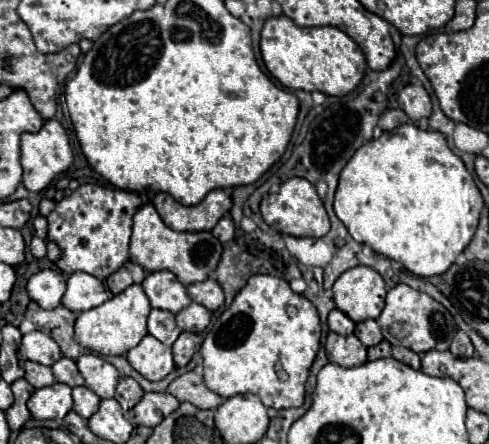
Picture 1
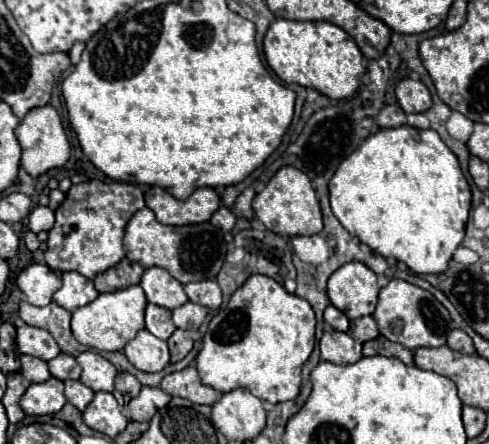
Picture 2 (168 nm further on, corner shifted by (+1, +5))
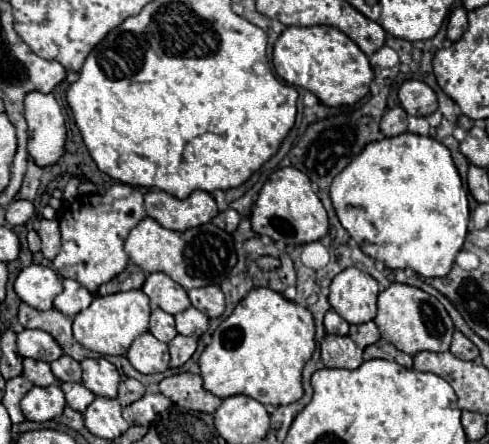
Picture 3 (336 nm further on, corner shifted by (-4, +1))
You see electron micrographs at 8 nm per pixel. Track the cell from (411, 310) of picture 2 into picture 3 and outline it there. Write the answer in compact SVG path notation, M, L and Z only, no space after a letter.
M393 283L379 293L377 317L373 321L377 323L381 337L407 355L417 355L419 351L447 351L455 331L449 313L433 295L403 283Z

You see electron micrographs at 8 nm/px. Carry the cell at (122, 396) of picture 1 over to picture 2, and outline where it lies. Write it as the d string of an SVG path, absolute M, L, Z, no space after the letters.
M118 373L116 387L114 387L112 395L116 397L116 401L120 405L126 405L132 397L136 397L140 393L140 389L142 389L142 385L140 385L140 381L134 375L130 375L130 373Z

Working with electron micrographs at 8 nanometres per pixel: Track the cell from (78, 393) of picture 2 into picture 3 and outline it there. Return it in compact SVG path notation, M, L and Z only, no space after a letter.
M61 383L61 389L65 393L65 399L67 399L67 405L75 411L85 411L87 405L95 399L95 395L83 387L81 383Z

